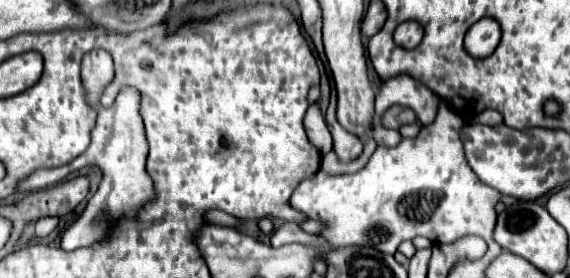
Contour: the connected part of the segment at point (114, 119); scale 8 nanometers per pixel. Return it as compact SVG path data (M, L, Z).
M125 88L119 92L115 104L111 108L103 108L97 118L97 126L91 132L91 144L89 148L79 154L73 162L59 166L59 168L41 168L33 172L25 182L19 184L19 192L33 192L47 186L53 186L61 182L69 172L85 168L85 166L97 166L101 170L101 184L99 190L93 194L93 200L89 200L87 210L81 214L79 220L75 220L61 238L63 250L77 250L81 246L87 246L87 238L105 238L111 230L111 222L117 220L123 214L137 214L137 208L143 206L143 202L149 202L153 198L153 182L145 170L145 158L147 158L147 140L143 130L143 120L139 114L139 94L131 88Z

